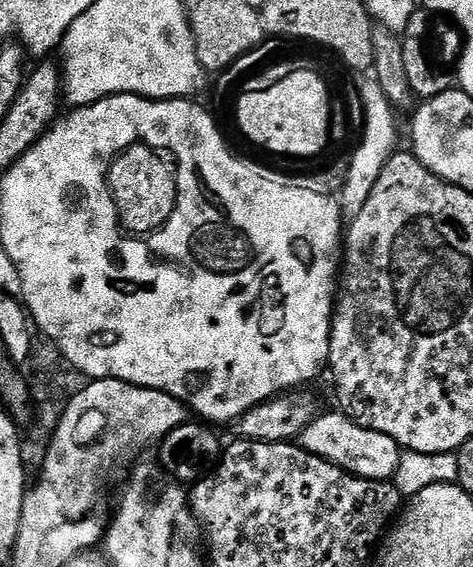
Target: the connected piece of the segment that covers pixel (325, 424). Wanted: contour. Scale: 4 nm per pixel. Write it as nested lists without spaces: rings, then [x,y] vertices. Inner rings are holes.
[[[319,414],[317,419],[304,429],[300,436],[300,445],[308,453],[319,455],[329,463],[335,463],[337,467],[343,467],[351,475],[359,475],[362,479],[393,480],[398,474],[404,454],[403,448],[392,437],[380,431],[373,431],[367,427],[361,427],[350,418],[349,414],[326,415]]]

